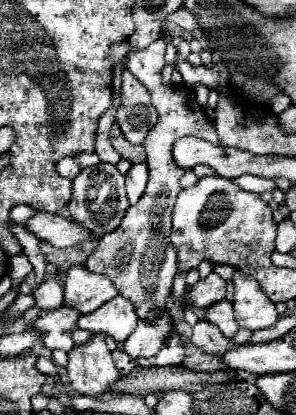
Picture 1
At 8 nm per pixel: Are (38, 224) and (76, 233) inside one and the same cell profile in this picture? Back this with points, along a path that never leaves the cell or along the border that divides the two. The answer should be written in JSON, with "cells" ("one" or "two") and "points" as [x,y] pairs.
{"cells":"one","points":[[57,232]]}

